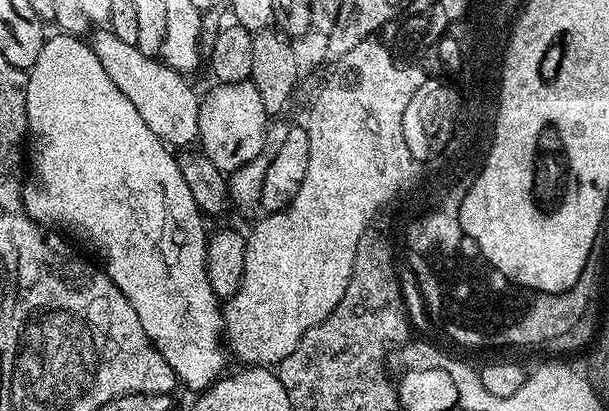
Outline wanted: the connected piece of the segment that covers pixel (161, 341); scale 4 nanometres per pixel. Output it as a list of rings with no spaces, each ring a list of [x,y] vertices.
[[[57,33],[54,36],[54,39],[53,36],[46,38],[35,65],[28,68],[25,80],[27,121],[29,122],[27,139],[30,144],[33,142],[33,147],[37,150],[37,179],[41,182],[42,189],[45,190],[45,195],[22,194],[21,200],[25,206],[25,211],[30,219],[35,220],[42,227],[56,229],[66,236],[74,235],[74,237],[69,237],[74,240],[82,239],[83,242],[90,243],[97,250],[98,257],[96,256],[96,258],[103,264],[105,274],[123,293],[123,297],[127,297],[127,301],[131,301],[131,309],[135,309],[135,314],[139,316],[139,325],[143,325],[143,333],[147,333],[149,342],[161,354],[163,361],[167,361],[167,365],[171,365],[171,369],[177,375],[178,384],[182,388],[190,387],[193,393],[200,393],[222,378],[223,372],[226,370],[226,368],[224,369],[225,351],[227,355],[227,347],[223,342],[223,332],[225,331],[223,303],[217,298],[211,287],[211,281],[207,279],[207,230],[205,231],[204,221],[206,222],[206,220],[203,218],[203,212],[195,205],[195,197],[191,197],[191,189],[187,189],[187,181],[183,181],[183,173],[177,164],[177,155],[162,139],[155,137],[155,133],[151,133],[151,129],[147,129],[147,121],[143,121],[143,117],[139,117],[135,105],[131,105],[131,101],[127,101],[127,97],[123,97],[123,93],[119,91],[115,81],[111,81],[111,77],[107,77],[107,69],[103,69],[103,65],[99,65],[99,57],[95,57],[92,46],[84,38],[76,35]]]

